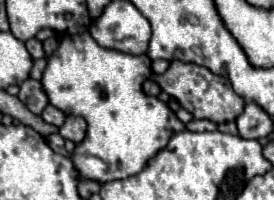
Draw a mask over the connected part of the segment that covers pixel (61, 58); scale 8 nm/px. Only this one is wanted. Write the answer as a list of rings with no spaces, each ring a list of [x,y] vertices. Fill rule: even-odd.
[[[88,32],[62,38],[60,46],[48,58],[42,76],[42,90],[46,92],[48,100],[64,114],[82,116],[88,124],[84,140],[76,144],[74,152],[70,154],[80,180],[94,180],[98,184],[106,184],[112,180],[126,180],[138,174],[146,166],[146,162],[156,152],[160,152],[160,148],[168,144],[168,140],[174,134],[186,128],[164,102],[160,102],[154,96],[146,96],[142,92],[142,82],[150,74],[152,74],[152,60],[148,60],[146,54],[134,56],[134,54],[102,48],[92,40],[92,36],[88,36]]]

